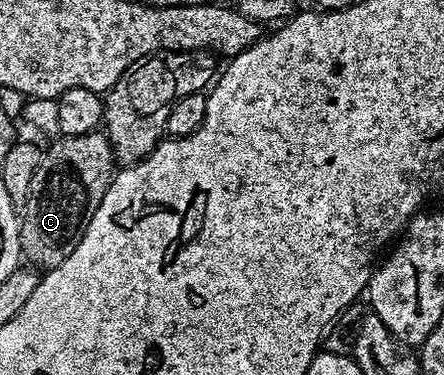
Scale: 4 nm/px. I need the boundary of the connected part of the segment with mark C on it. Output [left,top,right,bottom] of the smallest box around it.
[20,130,116,271]

